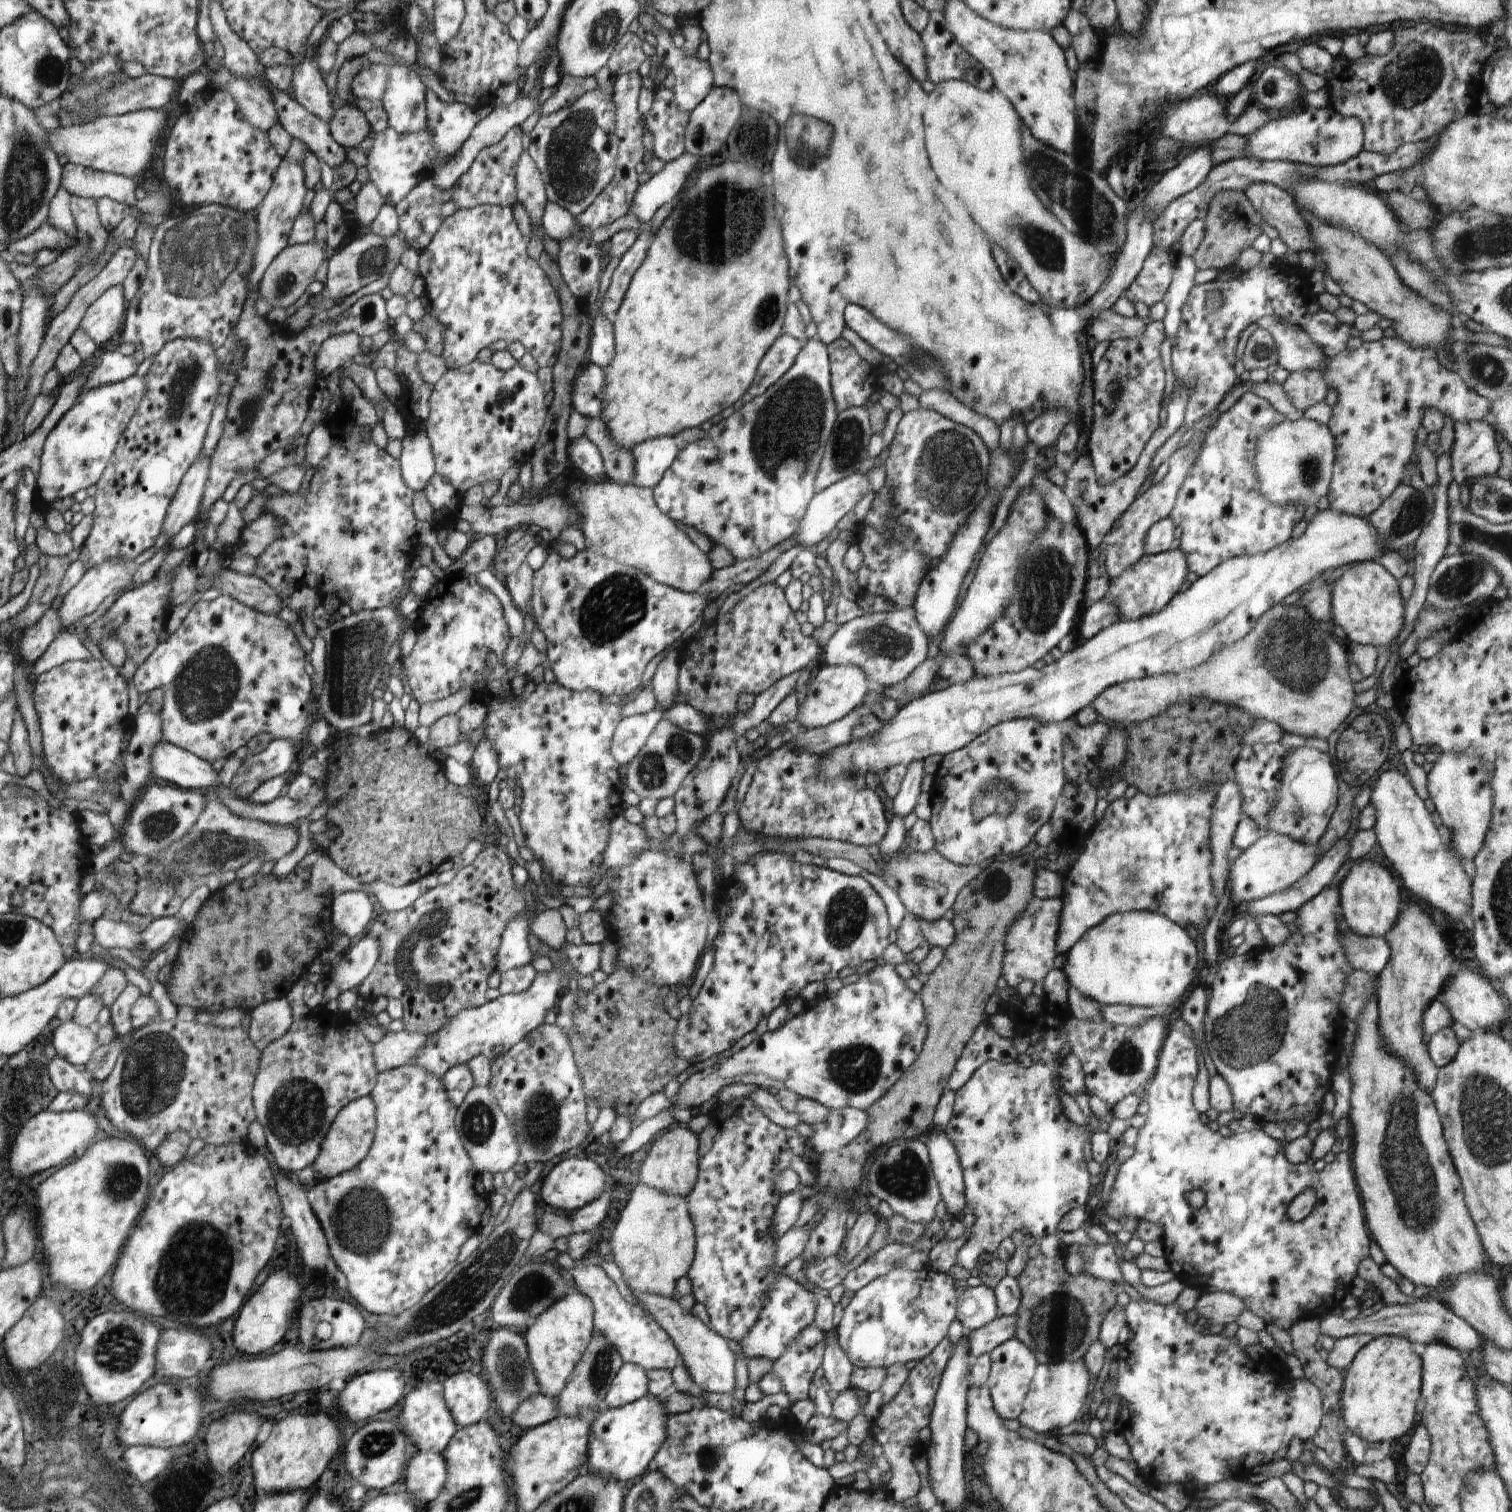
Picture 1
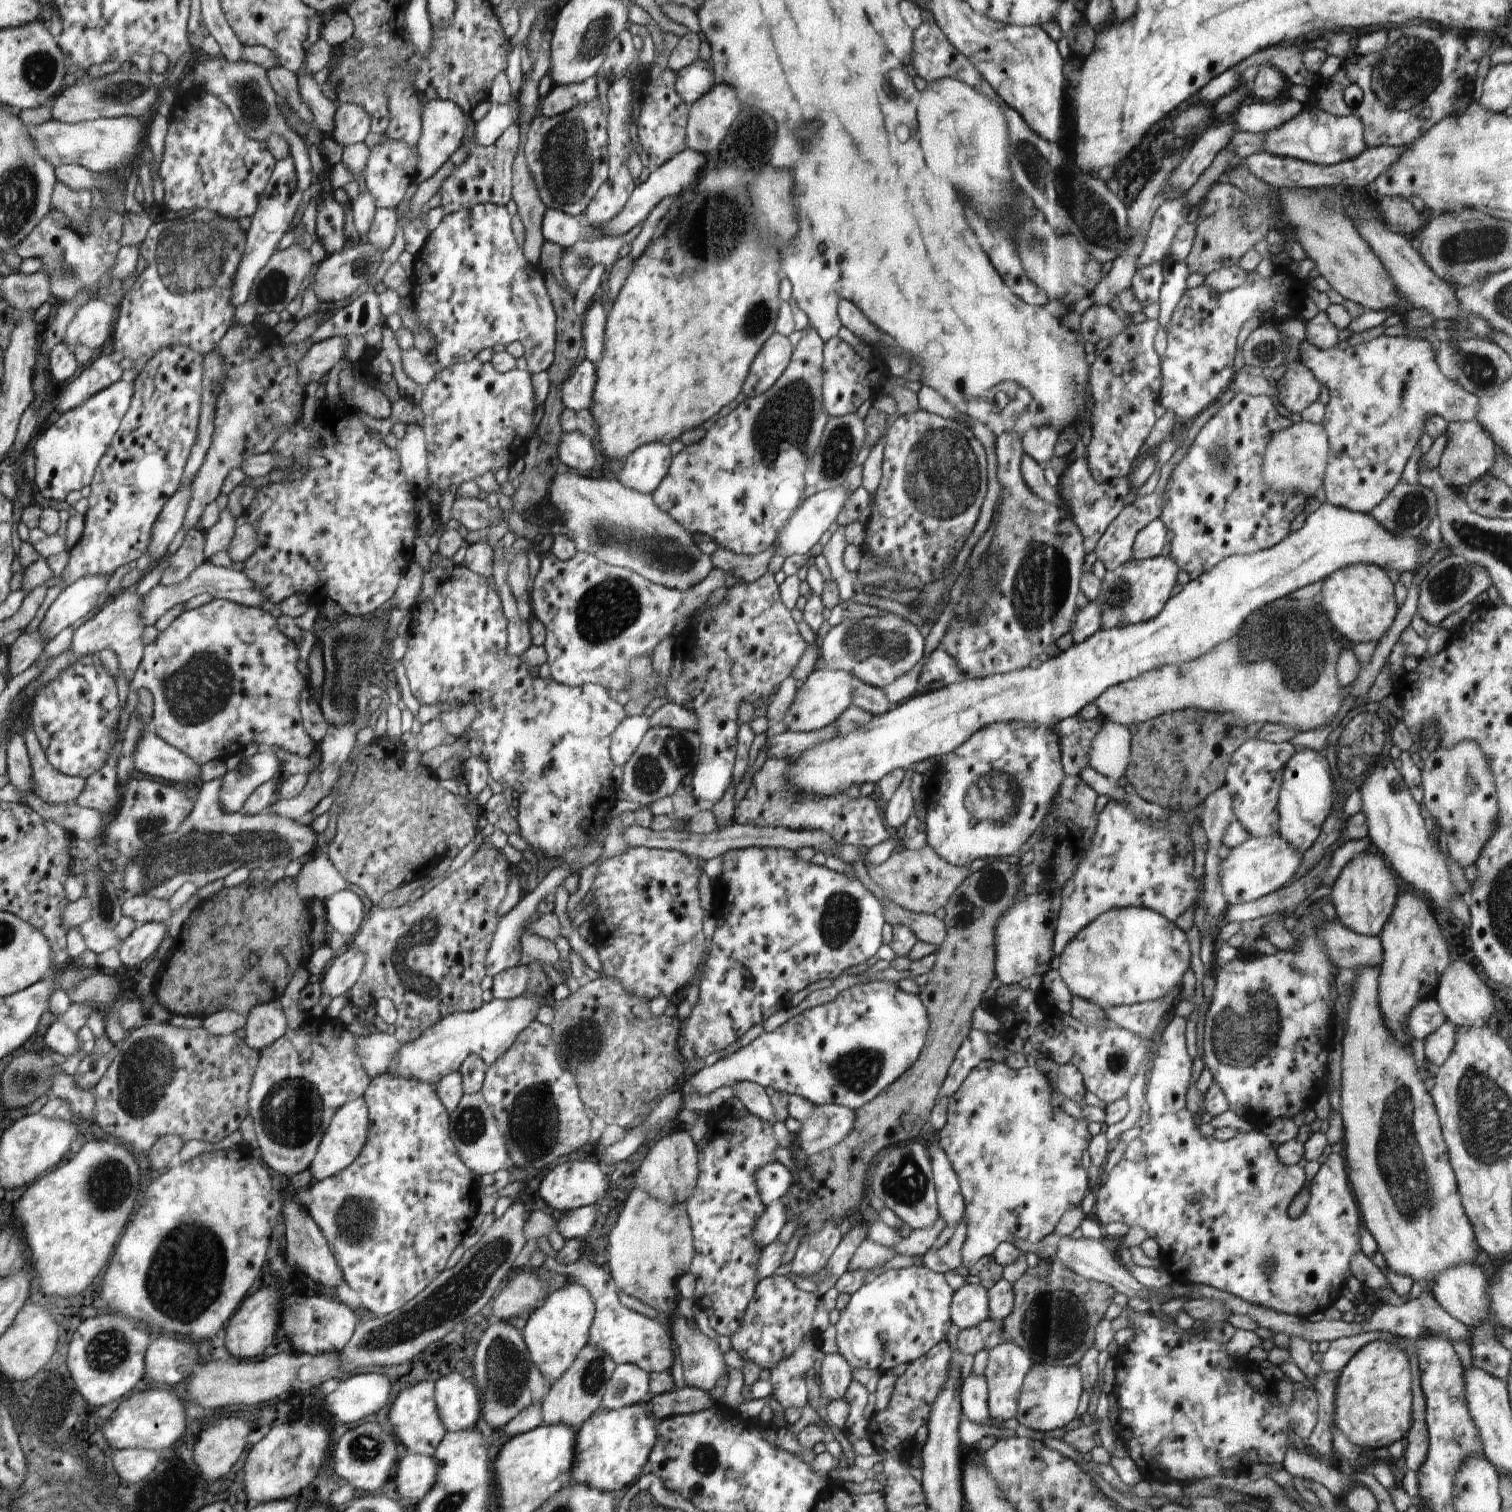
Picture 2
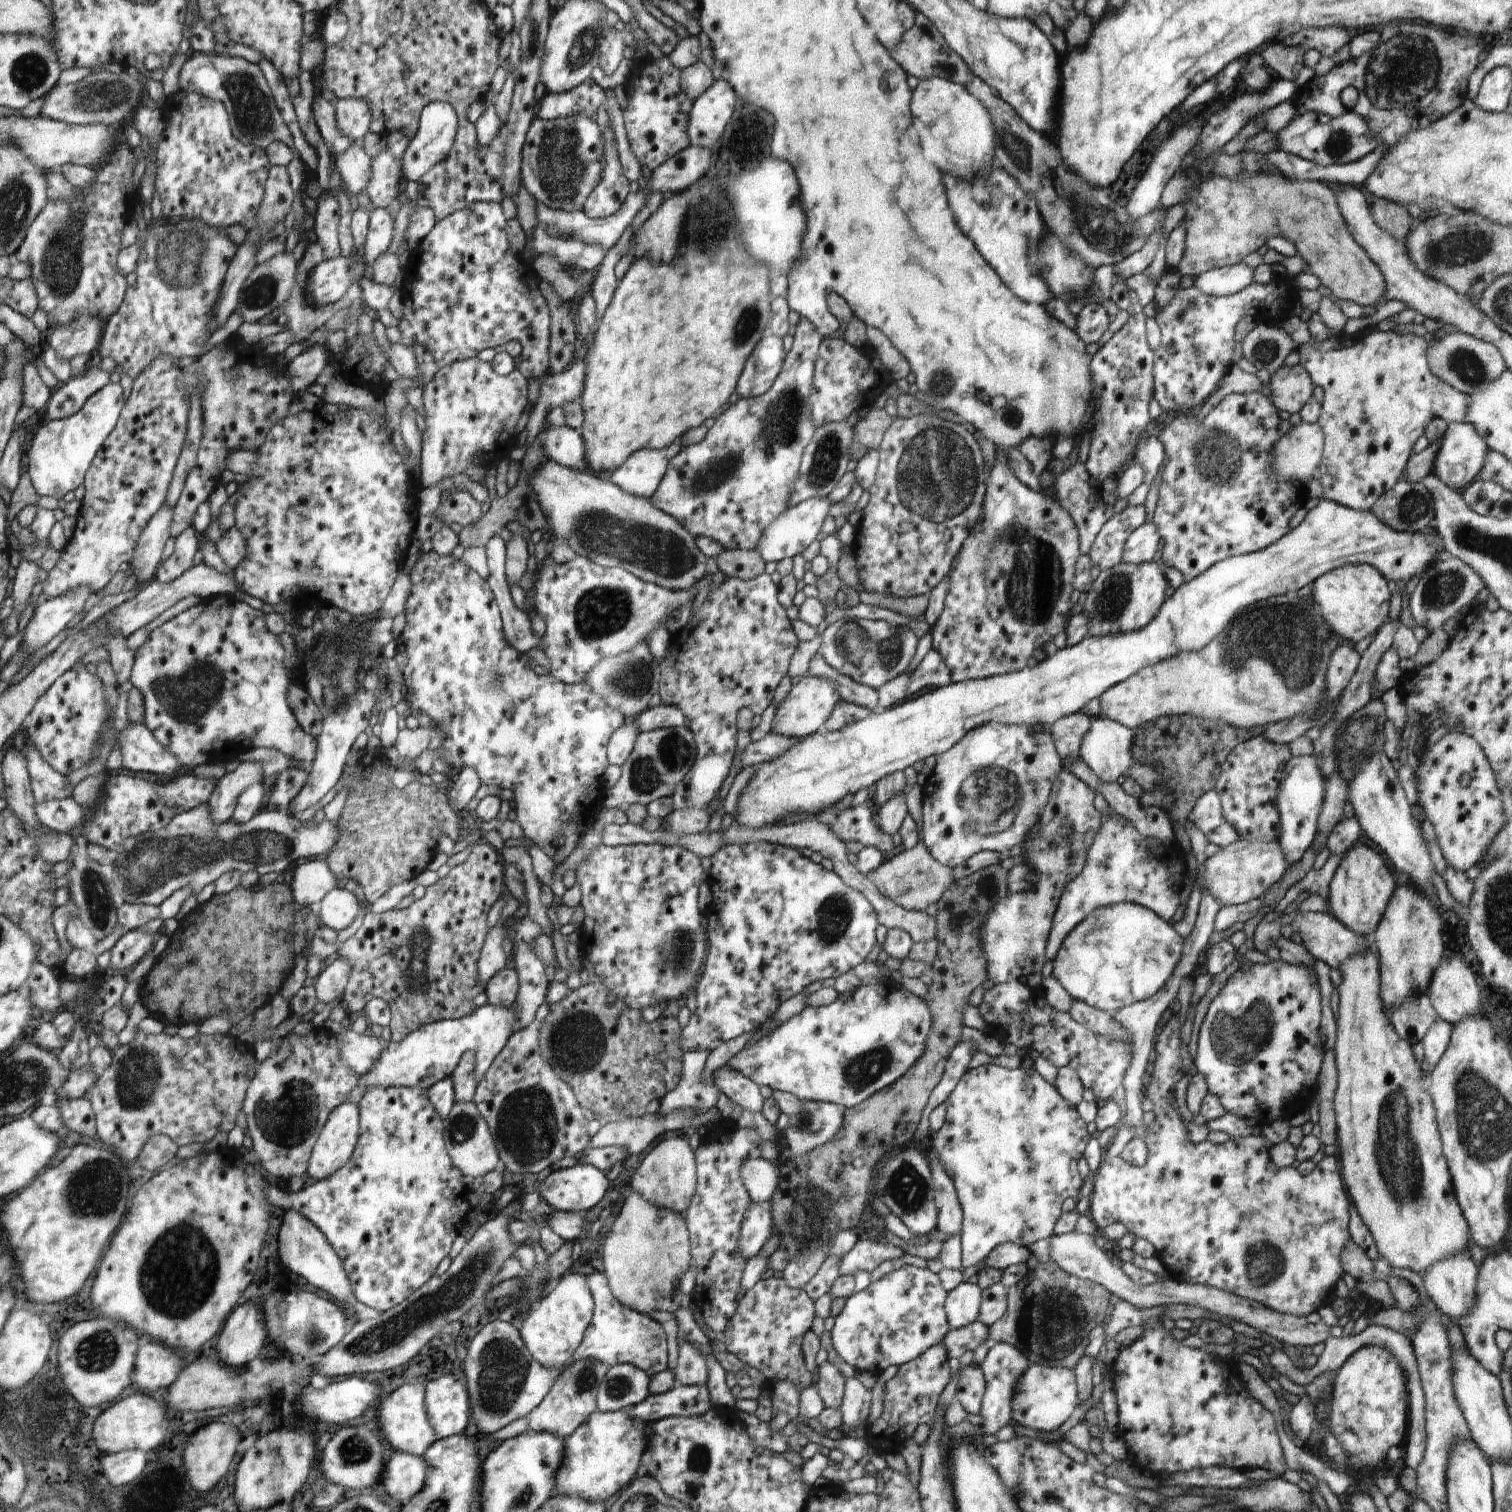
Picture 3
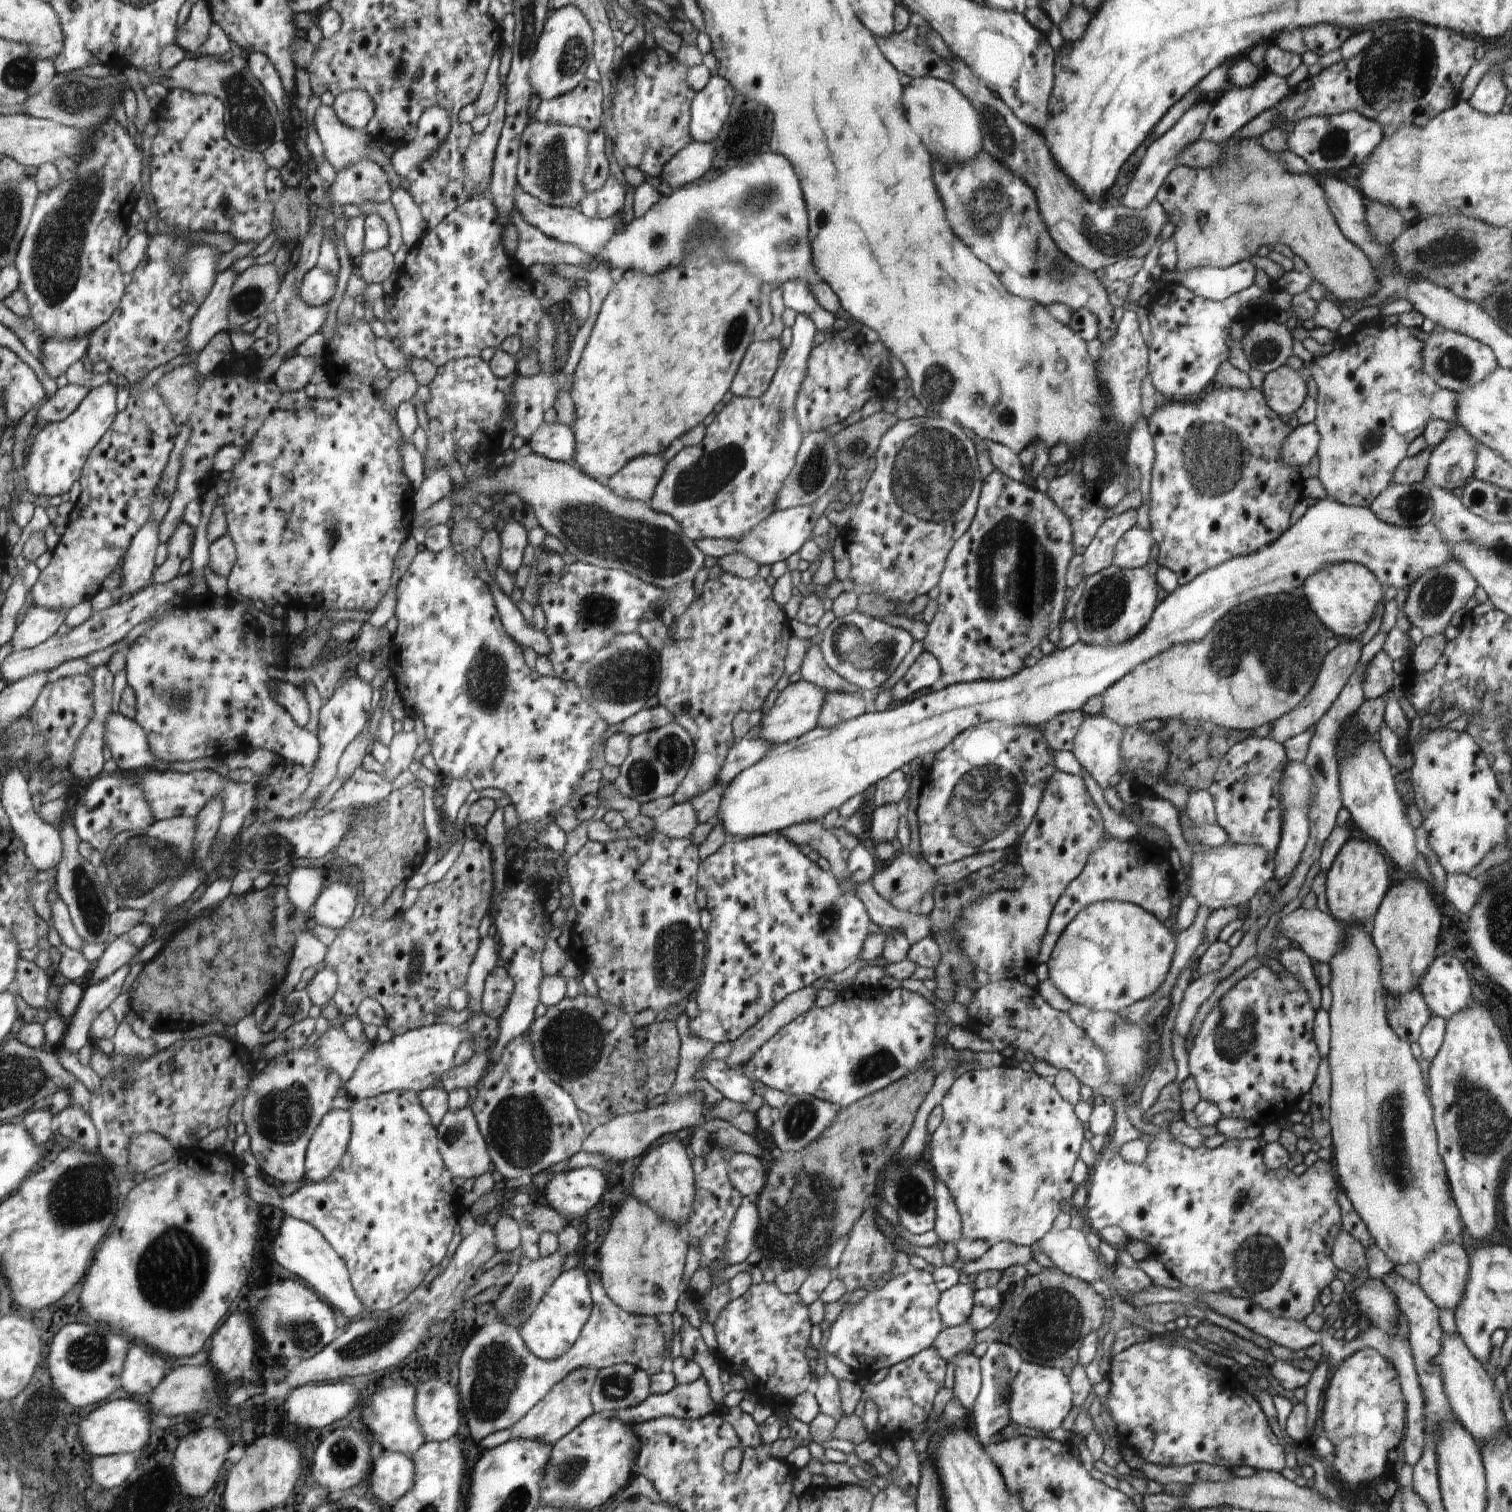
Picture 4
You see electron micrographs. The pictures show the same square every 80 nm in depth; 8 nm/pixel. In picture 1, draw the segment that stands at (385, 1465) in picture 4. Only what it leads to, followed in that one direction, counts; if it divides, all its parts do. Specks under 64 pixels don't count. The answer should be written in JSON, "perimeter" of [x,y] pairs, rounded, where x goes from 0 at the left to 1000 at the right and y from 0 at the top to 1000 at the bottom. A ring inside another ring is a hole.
{"perimeter":[[[276,961],[269,969],[269,985],[276,992],[284,993],[288,991],[296,979],[296,967],[291,961]]]}

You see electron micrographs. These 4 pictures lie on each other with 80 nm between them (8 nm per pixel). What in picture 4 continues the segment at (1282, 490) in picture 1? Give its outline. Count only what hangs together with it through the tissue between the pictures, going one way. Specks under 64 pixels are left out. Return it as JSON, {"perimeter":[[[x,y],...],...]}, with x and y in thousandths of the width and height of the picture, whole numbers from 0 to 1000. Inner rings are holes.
{"perimeter":[[[869,280],[859,281],[848,293],[847,302],[854,308],[860,310],[866,306],[866,304],[871,300],[874,288]]]}

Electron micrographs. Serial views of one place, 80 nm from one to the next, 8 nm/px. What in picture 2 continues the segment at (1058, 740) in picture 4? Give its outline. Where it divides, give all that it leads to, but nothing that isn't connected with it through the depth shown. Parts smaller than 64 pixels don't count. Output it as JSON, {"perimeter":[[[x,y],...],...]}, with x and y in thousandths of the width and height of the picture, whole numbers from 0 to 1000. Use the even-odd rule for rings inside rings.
{"perimeter":[[[714,472],[699,479],[698,483],[700,487],[702,505],[704,513],[714,513],[716,508],[720,506],[720,493],[728,481],[728,476],[717,476]]]}

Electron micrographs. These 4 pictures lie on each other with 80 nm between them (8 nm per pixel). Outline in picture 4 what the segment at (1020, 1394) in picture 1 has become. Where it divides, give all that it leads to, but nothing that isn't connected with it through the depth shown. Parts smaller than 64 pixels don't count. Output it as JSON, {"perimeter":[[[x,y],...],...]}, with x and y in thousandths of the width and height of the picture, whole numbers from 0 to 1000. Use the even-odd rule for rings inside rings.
{"perimeter":[[[662,888],[654,889],[651,897],[647,898],[649,919],[642,933],[644,937],[644,943],[646,943],[646,950],[651,957],[654,956],[654,951],[656,951],[659,947],[662,947],[669,940],[667,937],[667,915],[677,901],[677,898],[671,892]]]}

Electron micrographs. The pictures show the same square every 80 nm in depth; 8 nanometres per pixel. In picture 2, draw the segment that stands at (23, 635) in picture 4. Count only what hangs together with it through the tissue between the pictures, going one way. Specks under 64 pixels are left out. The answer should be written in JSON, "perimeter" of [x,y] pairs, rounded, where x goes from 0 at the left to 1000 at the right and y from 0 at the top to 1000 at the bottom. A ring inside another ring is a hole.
{"perimeter":[[[65,380],[56,381],[40,392],[25,414],[28,425],[31,425],[40,417],[60,407],[65,394],[71,389],[71,384]]]}

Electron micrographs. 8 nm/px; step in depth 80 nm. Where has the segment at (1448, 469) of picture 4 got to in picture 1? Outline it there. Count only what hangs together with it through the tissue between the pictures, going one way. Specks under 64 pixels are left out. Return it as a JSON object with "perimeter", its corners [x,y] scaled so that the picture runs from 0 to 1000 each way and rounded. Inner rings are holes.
{"perimeter":[[[963,278],[961,280],[962,291],[958,298],[960,318],[966,319],[970,318],[974,319],[979,315],[988,315],[992,308],[992,299],[989,292],[989,284],[985,279],[974,278],[966,280]]]}

